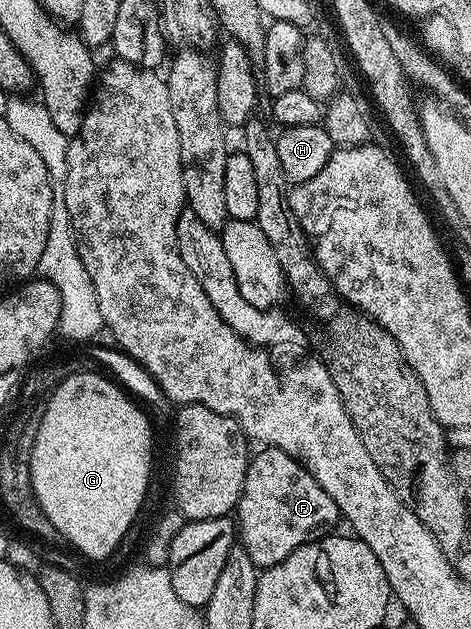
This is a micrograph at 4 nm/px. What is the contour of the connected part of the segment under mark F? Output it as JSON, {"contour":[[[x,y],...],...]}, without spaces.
{"contour":[[[261,447],[258,450],[258,453],[256,450],[249,458],[243,491],[235,510],[235,525],[239,530],[239,543],[247,555],[251,555],[251,563],[255,563],[258,570],[264,571],[275,567],[275,563],[283,563],[283,559],[287,559],[287,555],[291,555],[291,551],[299,546],[326,536],[327,531],[332,530],[329,528],[336,521],[342,520],[342,515],[335,499],[331,499],[331,495],[319,487],[317,480],[306,471],[301,462],[281,449]]]}

